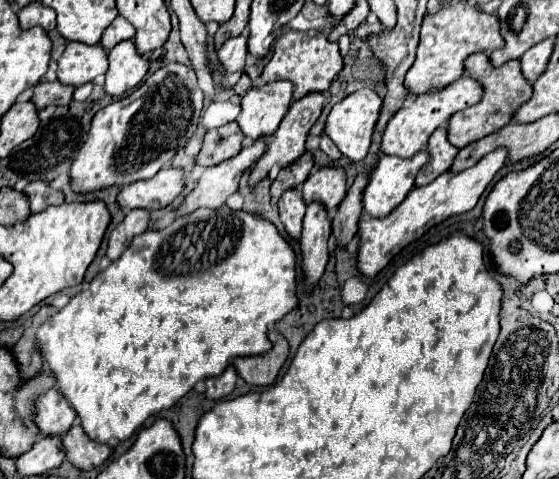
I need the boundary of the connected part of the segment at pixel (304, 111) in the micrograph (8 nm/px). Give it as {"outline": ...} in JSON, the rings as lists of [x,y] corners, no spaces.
{"outline":[[[313,92],[313,94],[307,94],[307,96],[301,98],[301,100],[295,100],[295,102],[289,106],[285,118],[283,118],[281,124],[279,124],[279,130],[277,130],[275,136],[273,136],[273,142],[267,146],[265,154],[261,156],[261,160],[257,160],[257,164],[253,166],[253,172],[251,172],[251,178],[249,178],[249,186],[251,186],[251,188],[255,188],[257,182],[263,180],[263,178],[271,172],[271,168],[273,168],[275,164],[277,164],[279,168],[287,168],[289,164],[293,164],[295,160],[299,160],[301,154],[305,154],[307,132],[311,130],[311,126],[313,126],[315,120],[319,118],[321,108],[323,108],[323,102],[325,102],[325,96],[319,94],[319,92]]]}

